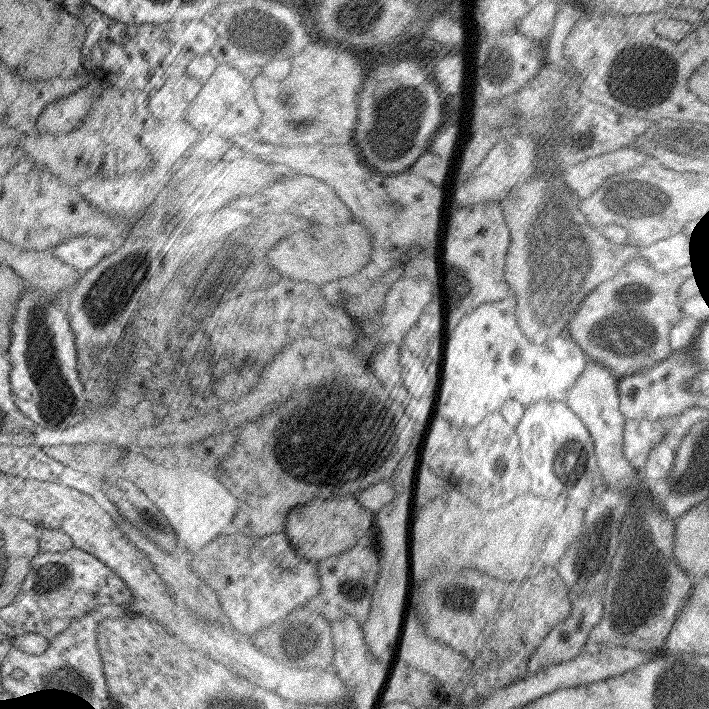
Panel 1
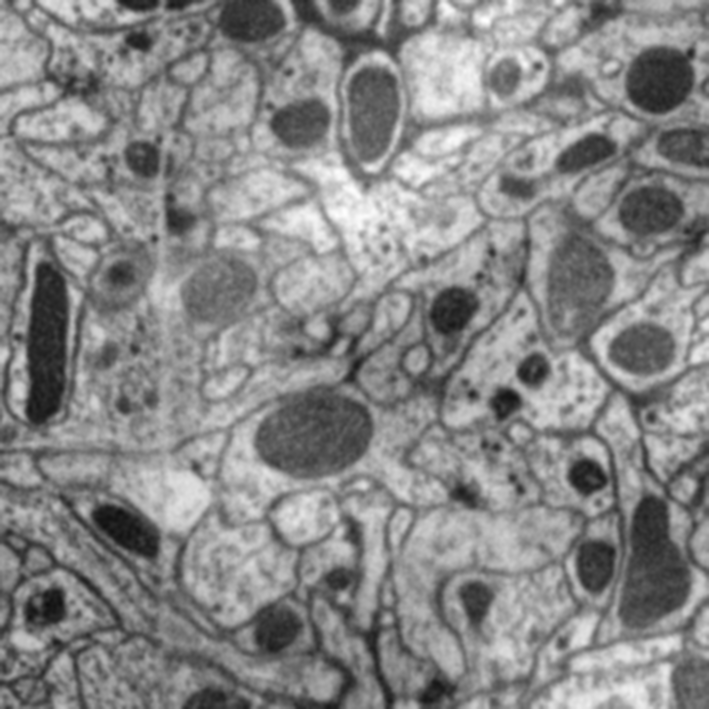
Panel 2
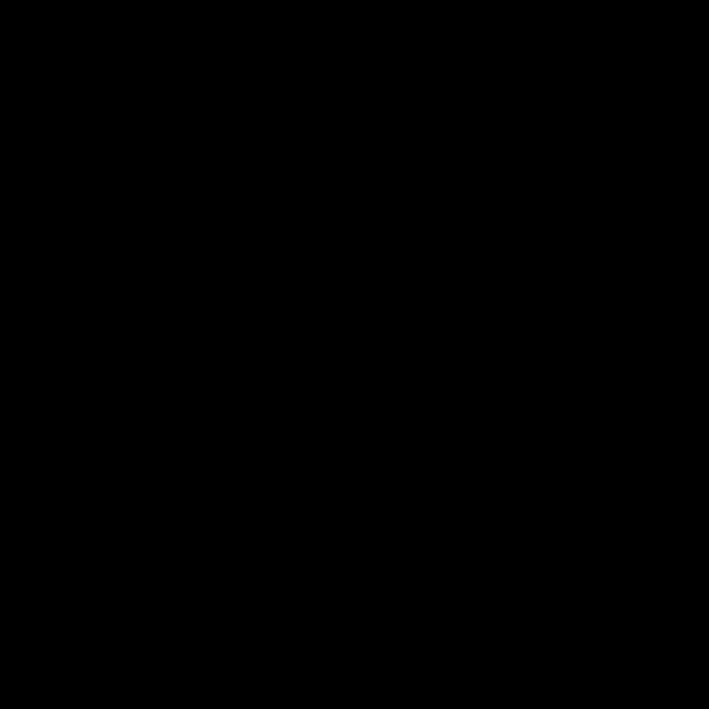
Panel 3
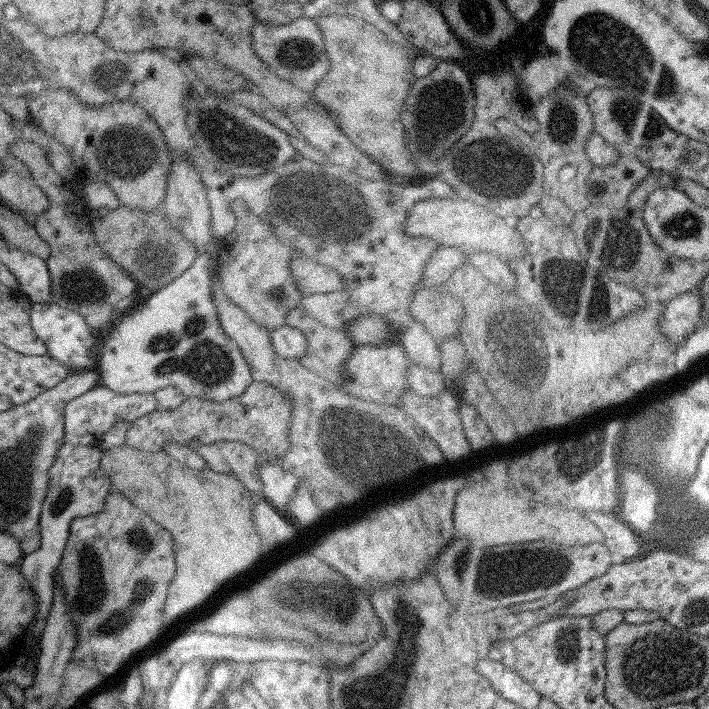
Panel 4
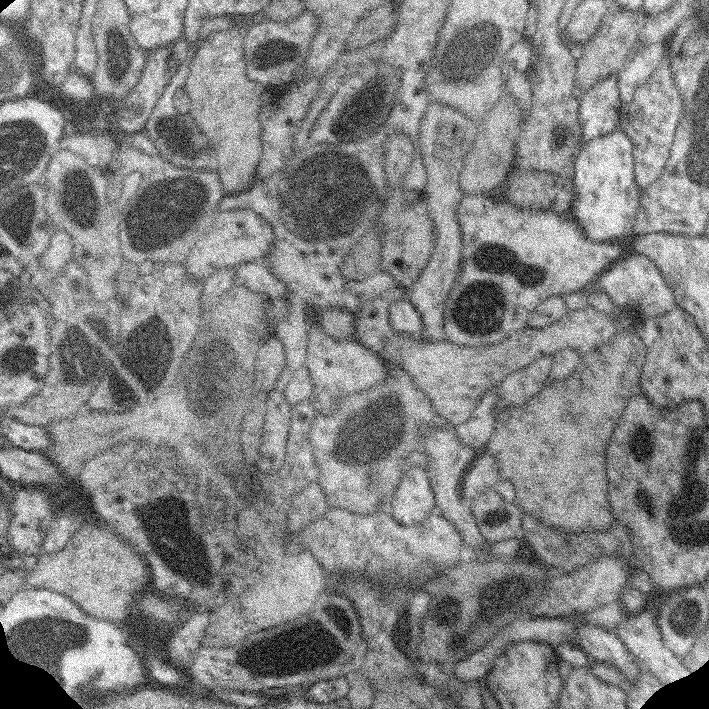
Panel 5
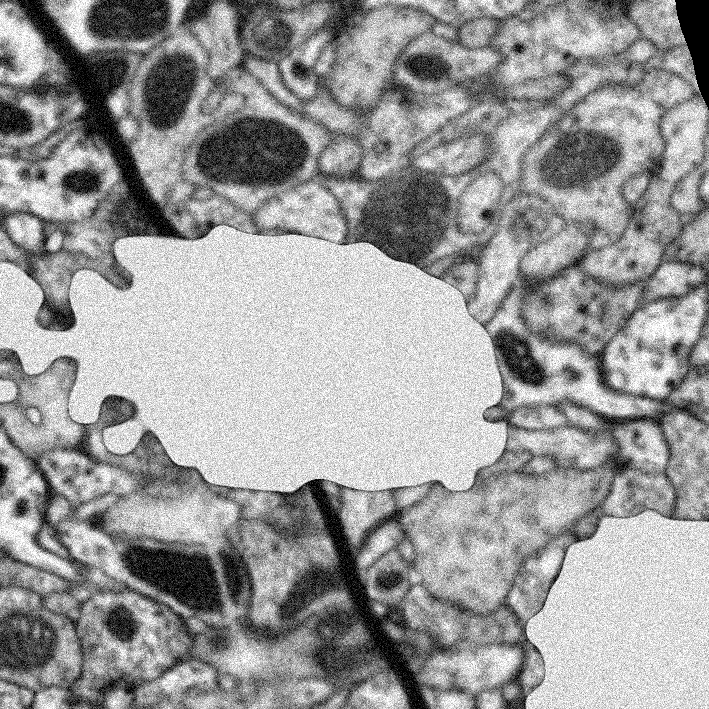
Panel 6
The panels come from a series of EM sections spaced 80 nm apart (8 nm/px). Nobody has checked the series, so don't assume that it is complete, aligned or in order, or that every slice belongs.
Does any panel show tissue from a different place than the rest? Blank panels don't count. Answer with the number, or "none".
none

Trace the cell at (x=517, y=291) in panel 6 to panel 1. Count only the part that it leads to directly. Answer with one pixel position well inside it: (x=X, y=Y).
(x=493, y=359)

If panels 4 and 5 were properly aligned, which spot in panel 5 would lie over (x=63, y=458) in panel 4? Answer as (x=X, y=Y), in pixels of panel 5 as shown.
(x=676, y=325)

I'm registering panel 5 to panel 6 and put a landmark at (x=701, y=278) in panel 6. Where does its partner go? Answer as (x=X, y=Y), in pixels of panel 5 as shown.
(x=614, y=103)

